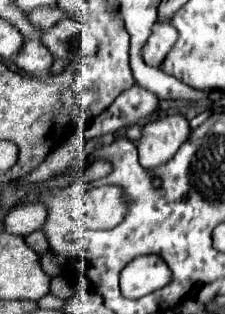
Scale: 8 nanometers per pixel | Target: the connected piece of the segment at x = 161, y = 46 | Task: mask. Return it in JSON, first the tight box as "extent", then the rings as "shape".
{"extent":[144,23,176,65],"shape":[[[164,23],[164,25],[154,25],[152,27],[152,35],[150,35],[150,39],[148,39],[148,43],[146,43],[146,47],[144,47],[144,63],[146,65],[160,65],[162,63],[162,59],[166,57],[166,53],[170,51],[170,47],[174,45],[174,41],[176,41],[176,31],[168,25],[168,23]]]}

